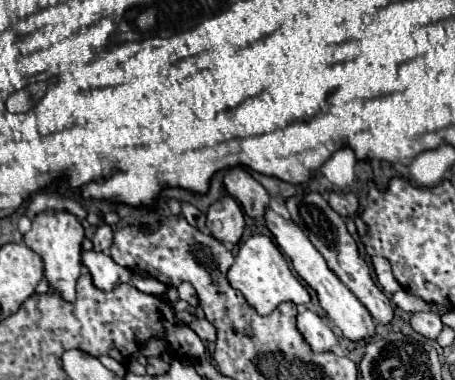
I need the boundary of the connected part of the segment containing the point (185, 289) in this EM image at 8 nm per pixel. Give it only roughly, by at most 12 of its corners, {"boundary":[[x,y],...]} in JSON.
{"boundary":[[190,283],[178,287],[180,299],[198,307],[198,295]]}

